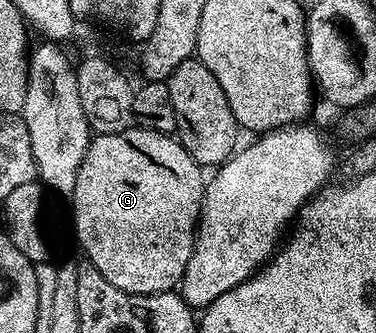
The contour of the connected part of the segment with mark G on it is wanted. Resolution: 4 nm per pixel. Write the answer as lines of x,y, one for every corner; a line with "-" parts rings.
130,125
125,131
96,135
89,142
86,153
82,157
82,165
78,169
78,177
74,181
74,189
70,196
70,202
72,202
72,231
76,234
76,239
80,242
85,257
88,258
85,260
94,269
98,269
98,273
102,273
102,277
106,277
106,281
110,281
110,285
114,285
114,289
122,289
122,293
157,295
163,291
179,288
186,273
186,265
190,261
192,246
196,243
196,228
200,221
205,182
206,175
200,164
194,161
194,157
190,157
190,153
186,153
186,149
180,144
180,140
172,135
163,135
143,125

